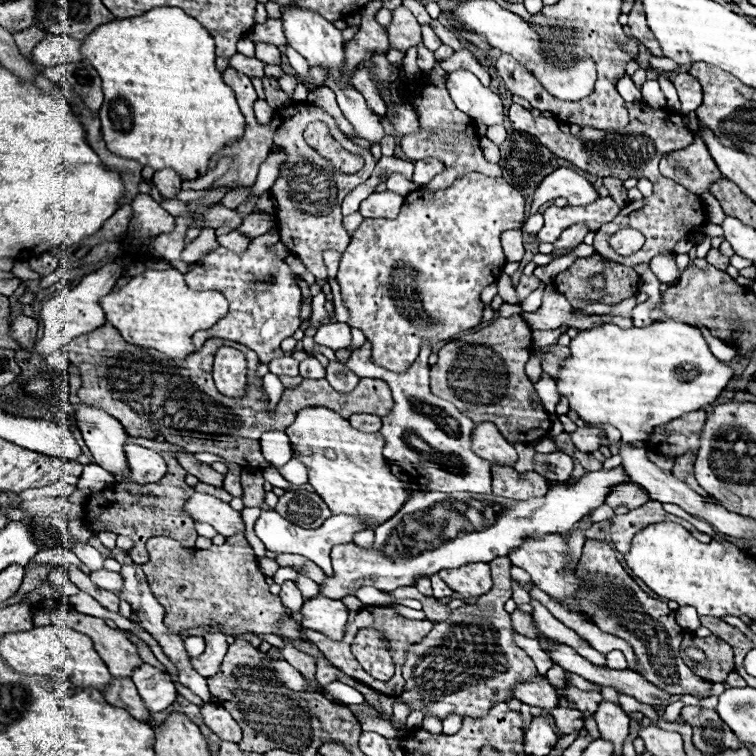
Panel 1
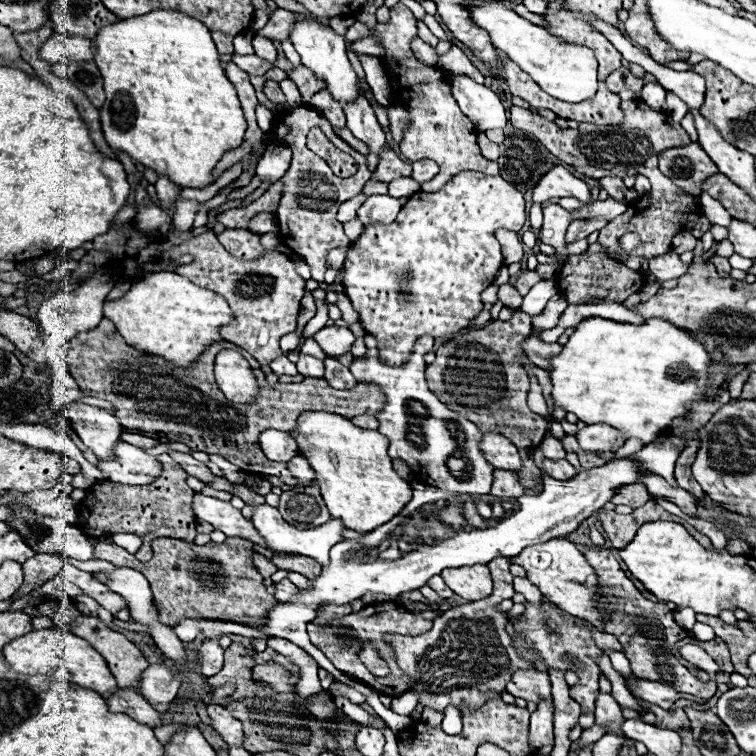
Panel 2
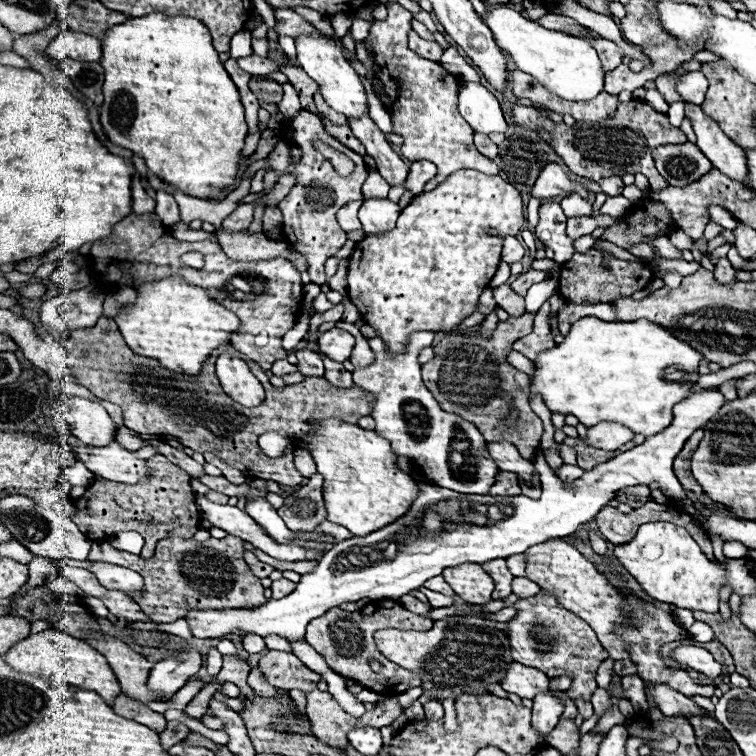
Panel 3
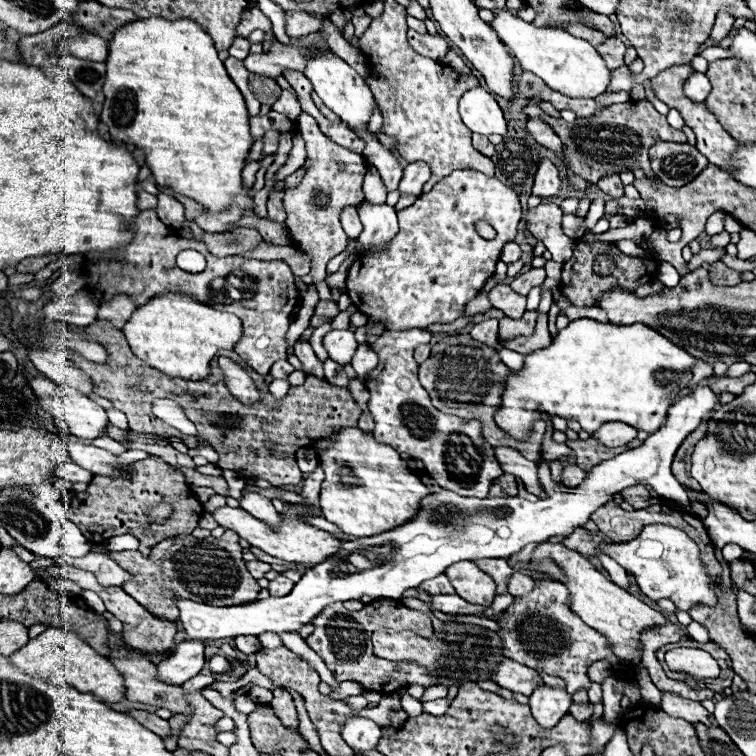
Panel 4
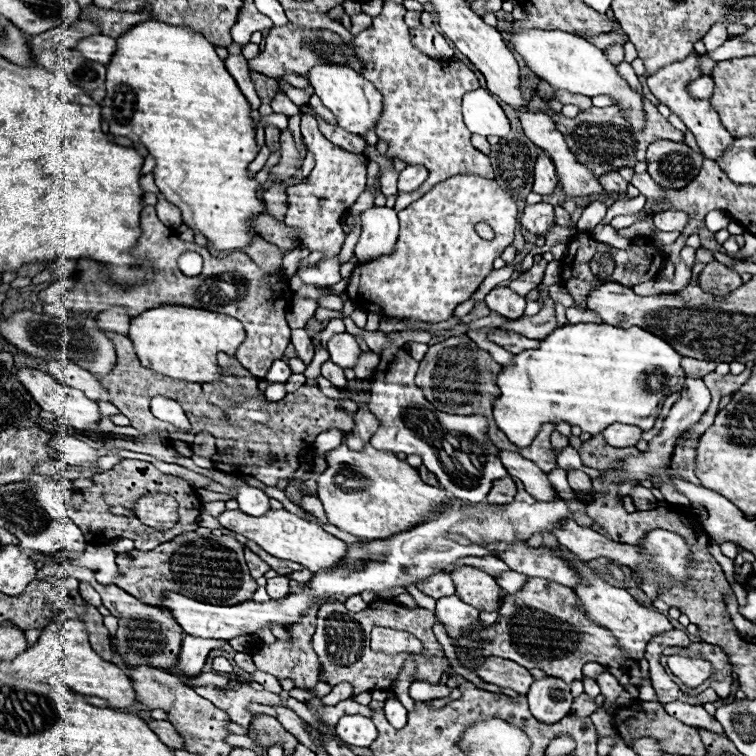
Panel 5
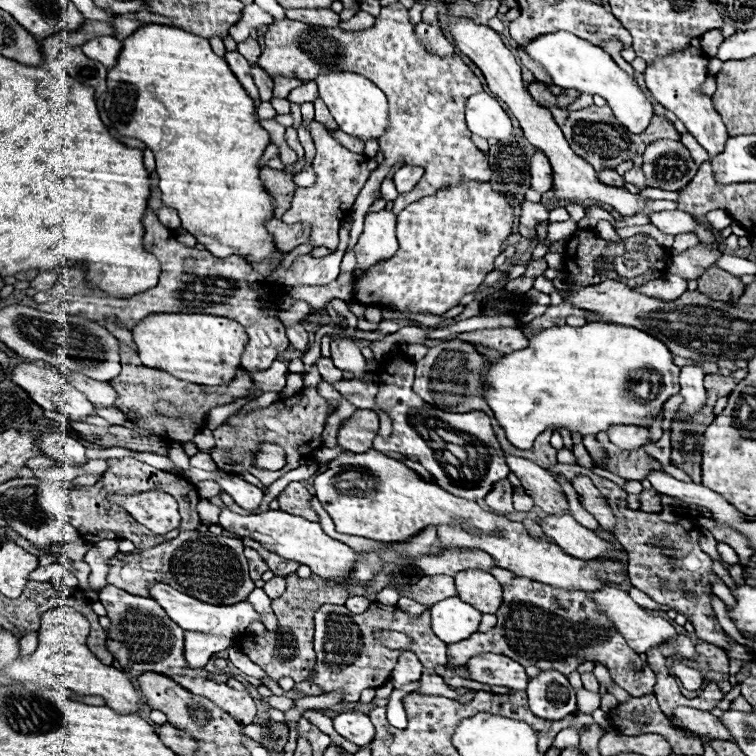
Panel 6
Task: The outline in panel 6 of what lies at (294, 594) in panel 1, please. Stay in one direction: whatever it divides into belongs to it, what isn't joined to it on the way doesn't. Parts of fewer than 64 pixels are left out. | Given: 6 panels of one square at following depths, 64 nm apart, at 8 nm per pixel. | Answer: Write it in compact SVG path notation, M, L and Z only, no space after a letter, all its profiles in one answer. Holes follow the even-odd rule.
M274 576L272 580L268 580L266 584L264 584L264 592L274 600L274 598L280 598L282 594L284 594L284 590L286 590L286 578L282 578L282 576Z

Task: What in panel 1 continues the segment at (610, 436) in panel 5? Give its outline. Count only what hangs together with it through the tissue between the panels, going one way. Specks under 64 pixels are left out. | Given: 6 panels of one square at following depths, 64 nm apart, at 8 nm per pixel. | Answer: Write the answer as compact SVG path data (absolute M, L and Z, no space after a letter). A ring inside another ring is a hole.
M576 428L574 432L570 432L570 438L580 452L594 452L602 446L598 434L598 428Z

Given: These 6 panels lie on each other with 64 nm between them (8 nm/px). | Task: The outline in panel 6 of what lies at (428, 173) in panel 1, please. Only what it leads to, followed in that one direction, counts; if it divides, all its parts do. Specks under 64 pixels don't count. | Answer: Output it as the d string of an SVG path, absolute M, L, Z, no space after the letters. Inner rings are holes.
M402 166L400 170L394 172L394 184L398 192L404 194L404 192L410 192L420 182L422 176L424 176L424 170L420 166Z

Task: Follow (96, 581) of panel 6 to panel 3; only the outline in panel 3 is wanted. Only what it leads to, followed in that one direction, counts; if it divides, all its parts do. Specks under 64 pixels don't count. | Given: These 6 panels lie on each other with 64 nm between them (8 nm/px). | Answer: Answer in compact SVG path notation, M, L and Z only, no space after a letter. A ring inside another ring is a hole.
M94 562L94 566L90 570L96 574L100 584L110 590L122 590L130 598L134 592L144 592L144 578L134 570L128 570L124 566L116 566L116 564L108 564L108 562Z

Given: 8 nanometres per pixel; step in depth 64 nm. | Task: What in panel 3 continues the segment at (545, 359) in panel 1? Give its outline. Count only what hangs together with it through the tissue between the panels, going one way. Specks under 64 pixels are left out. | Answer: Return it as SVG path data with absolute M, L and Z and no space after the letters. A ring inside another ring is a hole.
M546 302L540 312L536 314L536 320L534 320L534 330L524 336L522 340L518 340L514 344L514 350L516 352L522 352L526 358L530 360L536 360L536 356L540 352L546 352L548 348L556 348L556 342L548 338L550 334L550 326L548 326L548 314L550 314L550 304Z

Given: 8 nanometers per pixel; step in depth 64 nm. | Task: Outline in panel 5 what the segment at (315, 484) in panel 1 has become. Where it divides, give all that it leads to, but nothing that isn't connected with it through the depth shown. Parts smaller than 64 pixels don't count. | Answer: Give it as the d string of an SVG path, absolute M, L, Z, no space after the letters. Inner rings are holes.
M344 438L338 448L330 450L326 454L326 464L328 464L328 468L318 478L318 498L324 504L326 518L330 524L334 524L340 530L344 530L352 536L358 536L362 540L388 538L392 534L404 532L404 530L412 528L414 524L424 522L430 514L436 516L436 512L440 512L438 506L444 504L450 496L442 488L424 484L418 476L418 470L408 466L404 460L398 460L398 456L394 452L376 450L376 448L372 448L370 442L362 450L350 450L346 444L346 438Z

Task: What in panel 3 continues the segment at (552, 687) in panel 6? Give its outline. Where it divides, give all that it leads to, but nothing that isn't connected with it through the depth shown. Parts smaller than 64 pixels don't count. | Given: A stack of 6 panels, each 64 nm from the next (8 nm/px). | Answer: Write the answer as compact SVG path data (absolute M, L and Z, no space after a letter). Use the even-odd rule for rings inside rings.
M552 692L538 694L534 698L534 708L532 708L532 728L538 734L546 736L548 732L552 732L556 728L562 710L564 710L562 702Z

